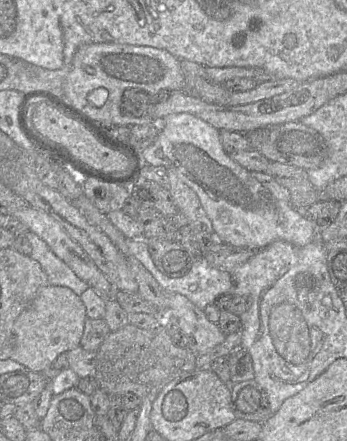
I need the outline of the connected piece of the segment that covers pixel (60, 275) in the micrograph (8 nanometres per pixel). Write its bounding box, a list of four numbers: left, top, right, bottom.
[26,231,90,296]

